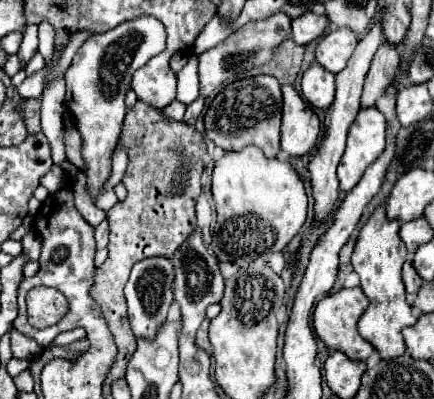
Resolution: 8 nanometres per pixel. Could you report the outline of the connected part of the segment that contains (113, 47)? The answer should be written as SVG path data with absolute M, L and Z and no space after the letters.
M138 16L118 24L114 30L90 36L76 52L64 80L66 80L66 104L74 116L76 130L84 138L82 156L86 160L88 190L96 198L102 184L110 174L112 152L120 136L120 128L126 116L124 96L130 88L132 74L144 66L152 56L166 48L166 28L154 16Z

